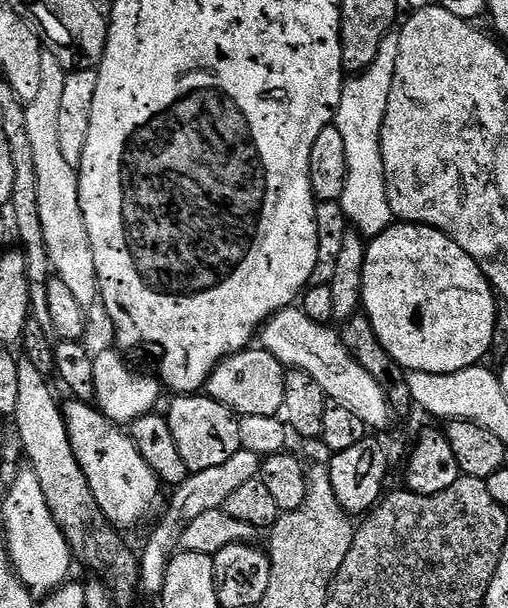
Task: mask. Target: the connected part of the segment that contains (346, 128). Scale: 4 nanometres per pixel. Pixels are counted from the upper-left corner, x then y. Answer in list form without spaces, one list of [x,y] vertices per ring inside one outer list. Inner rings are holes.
[[[398,34],[387,35],[385,41],[381,41],[381,49],[377,49],[377,57],[373,57],[373,65],[369,65],[367,71],[344,82],[341,105],[335,111],[333,125],[345,141],[349,173],[345,181],[345,193],[339,198],[338,203],[316,204],[318,257],[310,282],[312,287],[331,283],[349,224],[364,237],[380,235],[385,228],[392,226],[393,216],[387,200],[387,182],[381,157],[381,125],[385,121],[385,105],[389,105],[389,89],[393,89],[393,69],[397,69],[398,44]],[[345,218],[351,223],[347,223]]]

